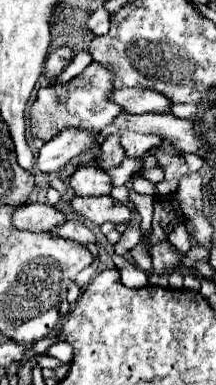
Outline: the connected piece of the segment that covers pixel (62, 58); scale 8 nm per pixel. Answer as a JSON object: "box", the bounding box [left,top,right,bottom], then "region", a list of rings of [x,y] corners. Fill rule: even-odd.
{"box":[45,47,73,79],"region":[[[59,47],[59,49],[53,49],[45,61],[45,75],[47,79],[55,79],[71,61],[73,57],[73,51],[69,47]]]}

